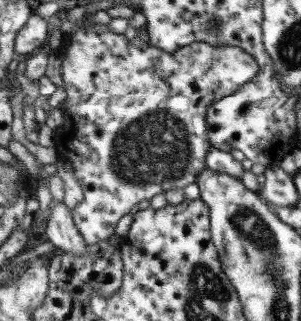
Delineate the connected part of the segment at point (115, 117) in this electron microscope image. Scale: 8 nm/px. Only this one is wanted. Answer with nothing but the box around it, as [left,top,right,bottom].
[55,24,258,245]

